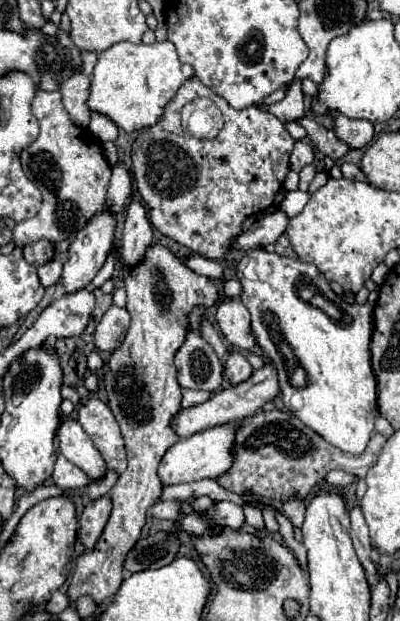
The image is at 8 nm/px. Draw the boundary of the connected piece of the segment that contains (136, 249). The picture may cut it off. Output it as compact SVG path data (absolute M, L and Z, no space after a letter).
M133 201L125 213L125 225L121 233L121 263L131 267L139 263L145 255L147 245L153 241L153 227L147 217L147 209L143 203Z

